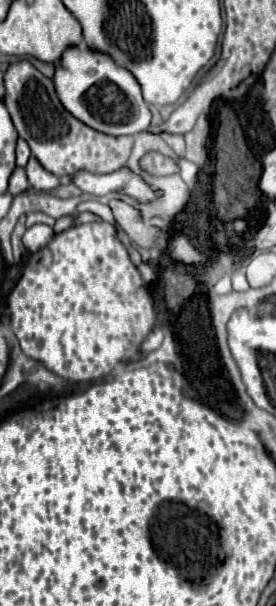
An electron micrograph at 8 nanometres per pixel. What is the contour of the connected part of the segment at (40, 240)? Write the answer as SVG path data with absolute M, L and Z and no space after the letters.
M36 224L36 226L32 226L32 228L26 230L22 242L24 242L24 246L26 246L30 252L36 252L36 250L44 248L52 236L54 236L54 230L52 230L50 226Z

